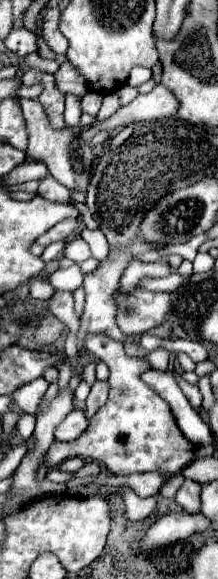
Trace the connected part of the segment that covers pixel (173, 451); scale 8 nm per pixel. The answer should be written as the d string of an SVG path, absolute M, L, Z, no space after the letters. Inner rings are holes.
M89 335L85 341L87 351L107 363L109 375L109 401L89 419L87 429L71 443L53 441L45 455L47 467L57 467L69 457L85 457L103 463L111 473L143 473L143 471L163 471L165 475L179 473L193 457L195 445L191 445L179 431L175 417L167 405L143 379L141 375L151 369L149 361L139 357L129 357L123 343L111 341L105 335Z

